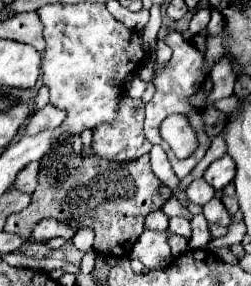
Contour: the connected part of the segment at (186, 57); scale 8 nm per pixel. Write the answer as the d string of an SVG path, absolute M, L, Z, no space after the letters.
M171 31L171 33L165 35L163 41L173 49L173 57L171 57L169 63L155 75L155 81L153 81L153 85L155 85L155 95L153 95L153 99L145 105L145 137L147 137L153 145L161 145L161 147L163 147L165 143L163 143L163 139L161 139L161 135L159 135L159 123L161 123L167 115L175 115L175 113L185 115L185 117L189 119L189 123L191 123L191 127L195 129L197 139L199 139L197 151L195 151L191 157L183 159L183 161L179 161L179 159L173 155L173 151L167 153L167 155L169 155L169 161L171 161L171 165L173 165L173 171L175 171L175 175L177 175L177 179L183 179L183 177L189 175L189 173L193 171L193 167L203 159L203 155L205 155L205 151L207 151L207 147L209 147L209 141L207 141L207 135L205 135L205 127L203 127L203 119L201 119L201 111L195 109L195 107L191 107L191 105L187 103L187 97L195 93L195 83L205 77L205 65L203 65L203 53L201 53L199 49L195 49L181 33Z

